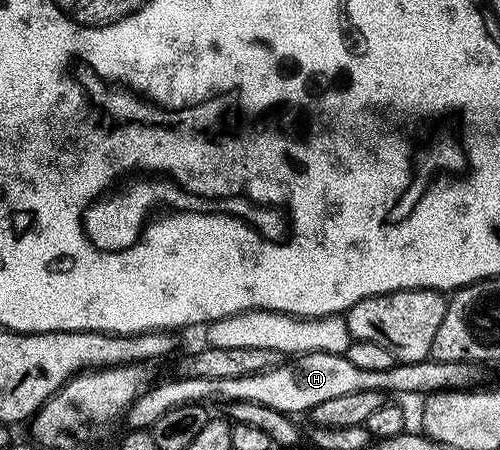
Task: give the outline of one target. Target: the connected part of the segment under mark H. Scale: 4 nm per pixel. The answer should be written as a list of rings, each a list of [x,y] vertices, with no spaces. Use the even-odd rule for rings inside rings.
[[[303,352],[297,358],[291,359],[289,362],[276,366],[274,369],[264,369],[260,373],[246,374],[244,377],[228,377],[220,378],[219,380],[213,380],[212,378],[171,378],[172,380],[166,380],[163,384],[158,384],[149,387],[141,396],[135,400],[134,405],[132,405],[129,410],[126,411],[124,417],[125,423],[130,423],[129,427],[134,430],[150,430],[153,429],[154,423],[157,422],[164,414],[168,414],[168,410],[176,410],[177,408],[182,408],[185,404],[206,404],[211,402],[210,400],[226,400],[225,402],[233,402],[239,400],[240,402],[258,402],[260,406],[272,406],[272,410],[280,410],[287,414],[295,414],[294,412],[306,412],[306,414],[313,413],[316,406],[320,406],[320,402],[329,402],[332,398],[340,398],[344,394],[360,394],[361,392],[380,392],[389,394],[389,392],[422,392],[421,394],[433,394],[436,392],[441,392],[443,390],[453,389],[455,386],[462,386],[465,380],[474,380],[478,376],[479,369],[475,367],[473,363],[470,362],[440,362],[439,360],[425,359],[420,362],[412,362],[411,364],[400,364],[395,363],[388,370],[364,370],[361,366],[354,365],[353,362],[348,362],[348,358],[344,354],[328,354],[327,352]]]

